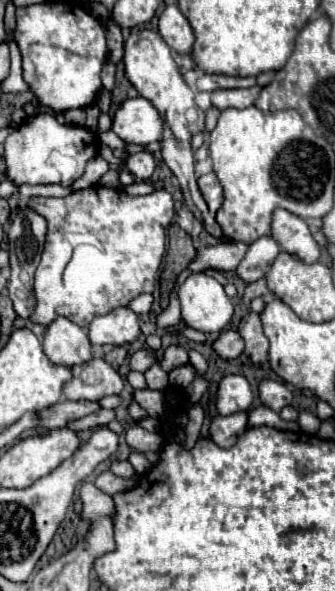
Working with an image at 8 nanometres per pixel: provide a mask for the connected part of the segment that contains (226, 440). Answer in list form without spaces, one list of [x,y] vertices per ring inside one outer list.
[[[239,411],[239,413],[227,415],[227,417],[217,415],[209,429],[211,439],[223,449],[233,447],[237,443],[237,437],[247,429],[247,417],[249,417],[247,411]]]

